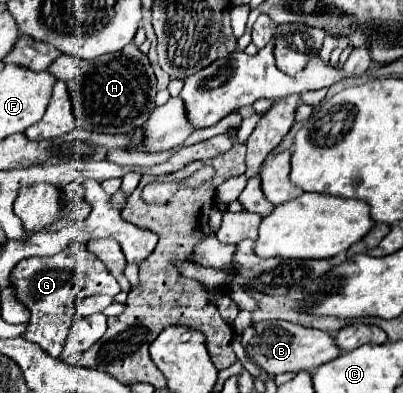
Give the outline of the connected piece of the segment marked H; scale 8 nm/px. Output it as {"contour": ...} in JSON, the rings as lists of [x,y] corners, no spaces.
{"contour":[[[128,44],[120,52],[110,52],[94,60],[80,60],[62,54],[48,68],[58,80],[66,80],[74,104],[74,114],[84,130],[104,134],[124,134],[142,126],[156,108],[156,76],[146,54],[136,44]]]}

